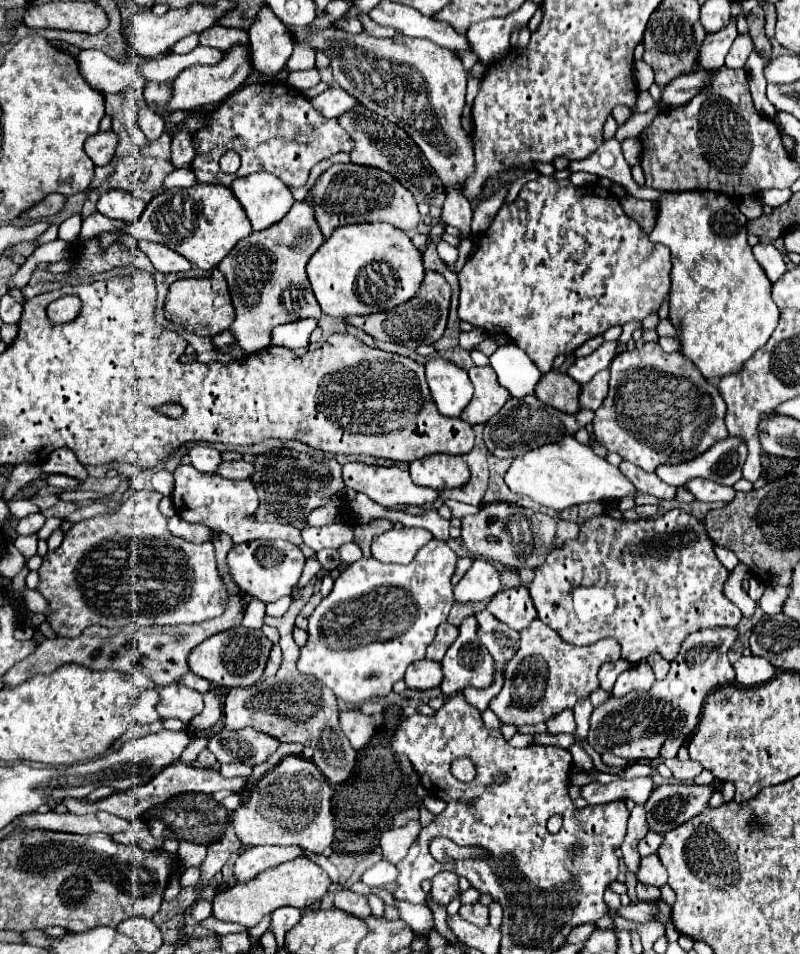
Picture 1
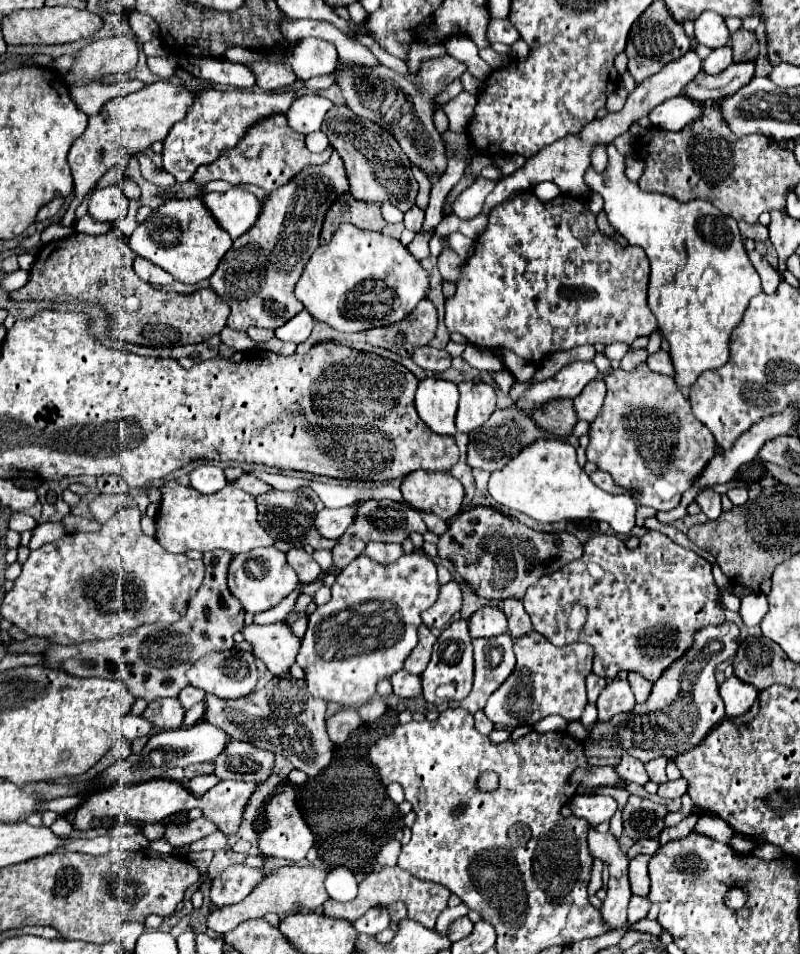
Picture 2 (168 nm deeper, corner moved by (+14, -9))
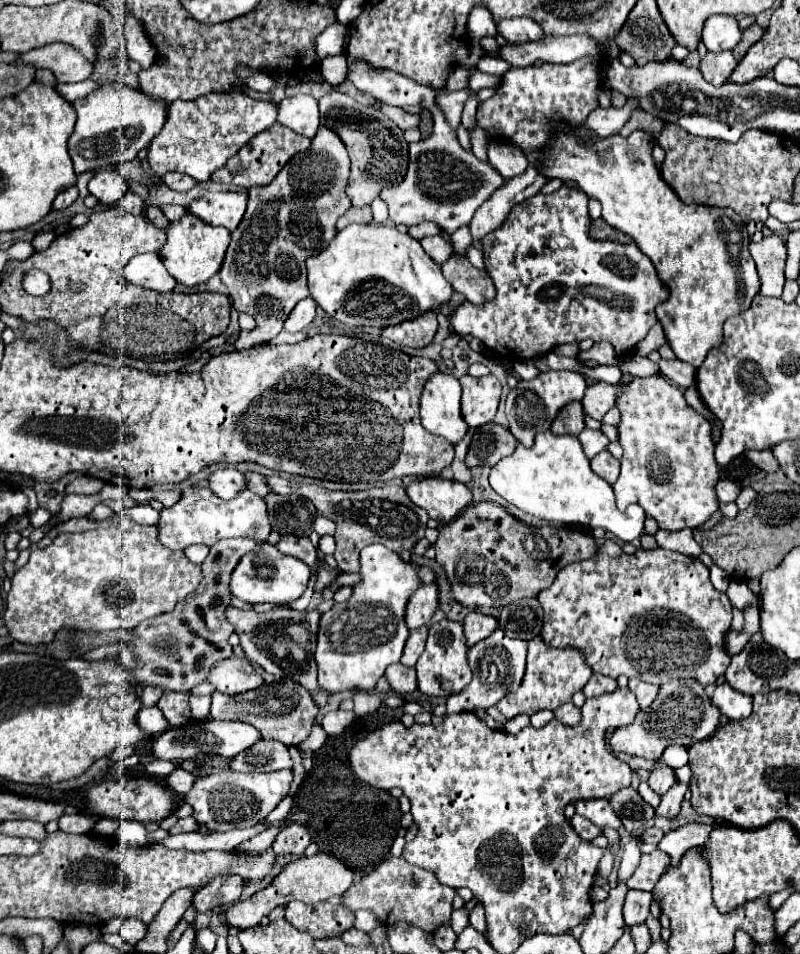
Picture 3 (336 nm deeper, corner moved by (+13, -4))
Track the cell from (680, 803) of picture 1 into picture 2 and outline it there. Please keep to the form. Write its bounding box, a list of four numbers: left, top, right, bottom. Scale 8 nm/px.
[623,795,667,839]

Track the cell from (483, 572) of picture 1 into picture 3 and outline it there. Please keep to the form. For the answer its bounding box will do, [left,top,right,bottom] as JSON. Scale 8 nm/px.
[406,582,440,628]

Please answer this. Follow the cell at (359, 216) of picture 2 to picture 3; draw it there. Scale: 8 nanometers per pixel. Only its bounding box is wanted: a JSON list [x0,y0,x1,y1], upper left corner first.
[336,206,372,230]

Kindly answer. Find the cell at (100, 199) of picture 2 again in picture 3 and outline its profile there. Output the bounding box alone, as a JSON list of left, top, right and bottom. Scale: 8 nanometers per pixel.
[88,170,126,206]

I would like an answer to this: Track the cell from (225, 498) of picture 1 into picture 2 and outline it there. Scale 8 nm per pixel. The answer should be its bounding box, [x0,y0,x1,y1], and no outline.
[155,481,273,553]

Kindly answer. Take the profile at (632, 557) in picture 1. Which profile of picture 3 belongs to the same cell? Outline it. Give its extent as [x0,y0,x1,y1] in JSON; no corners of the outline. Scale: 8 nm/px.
[538,540,732,686]

